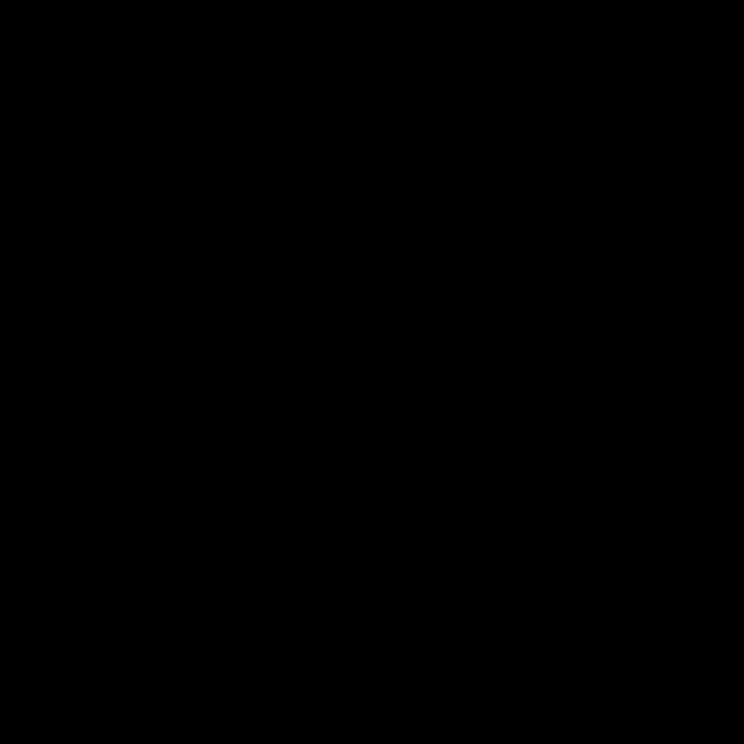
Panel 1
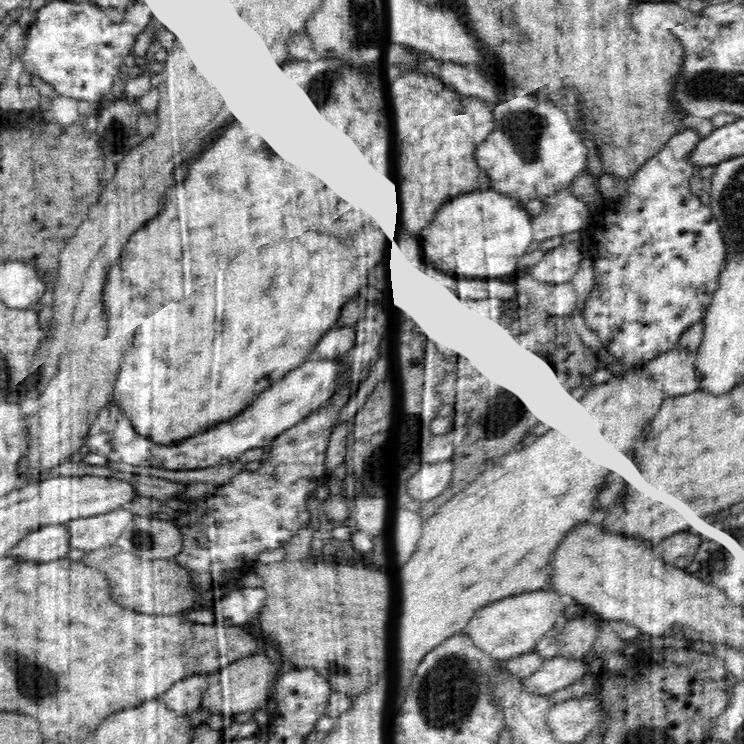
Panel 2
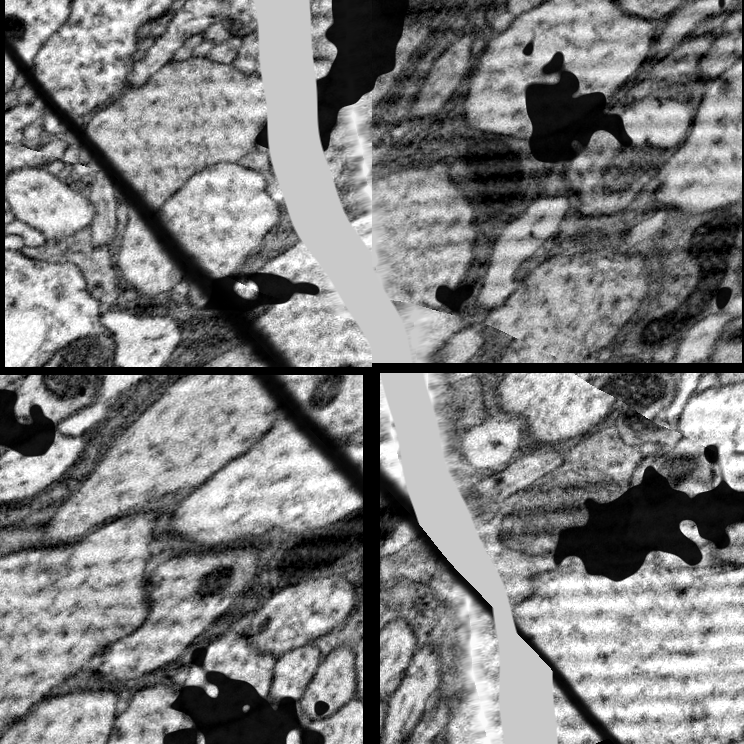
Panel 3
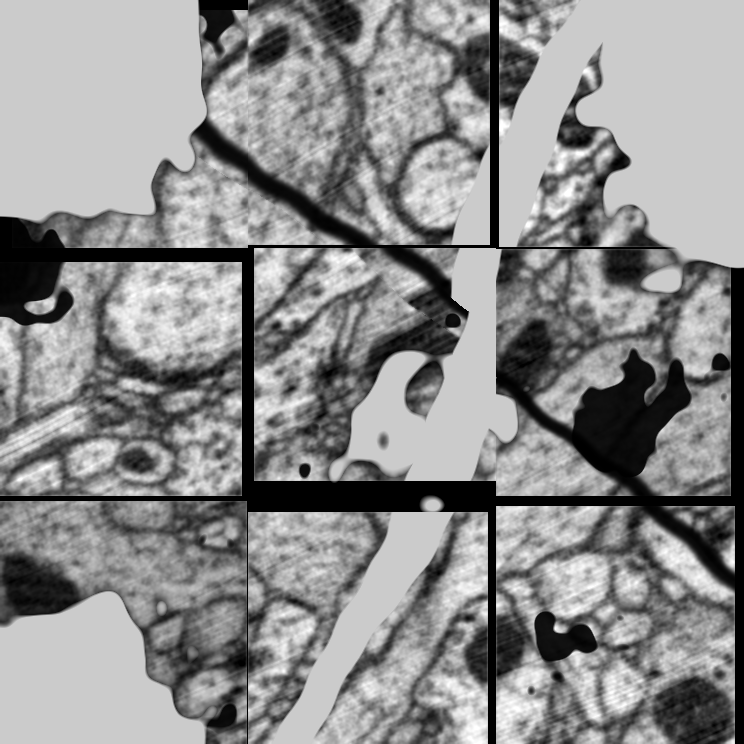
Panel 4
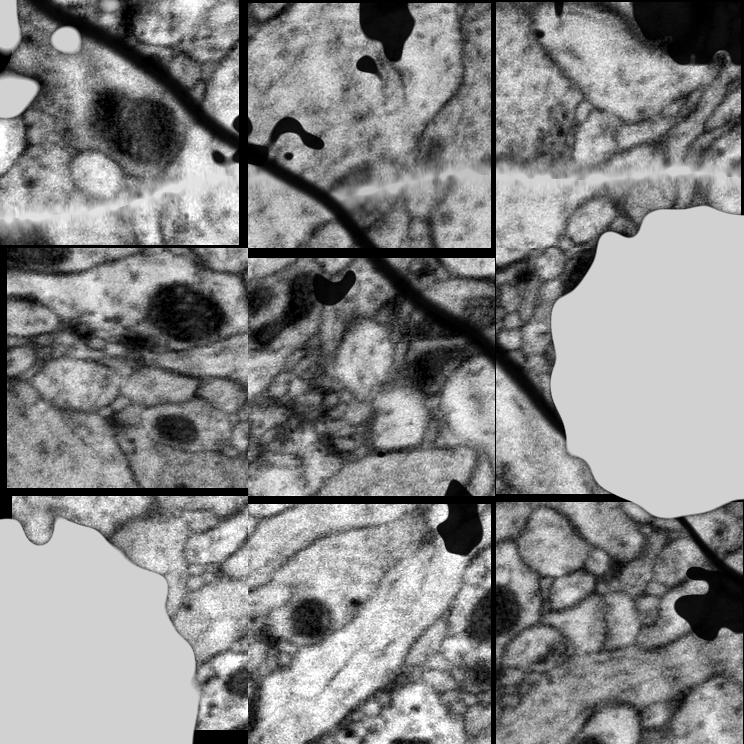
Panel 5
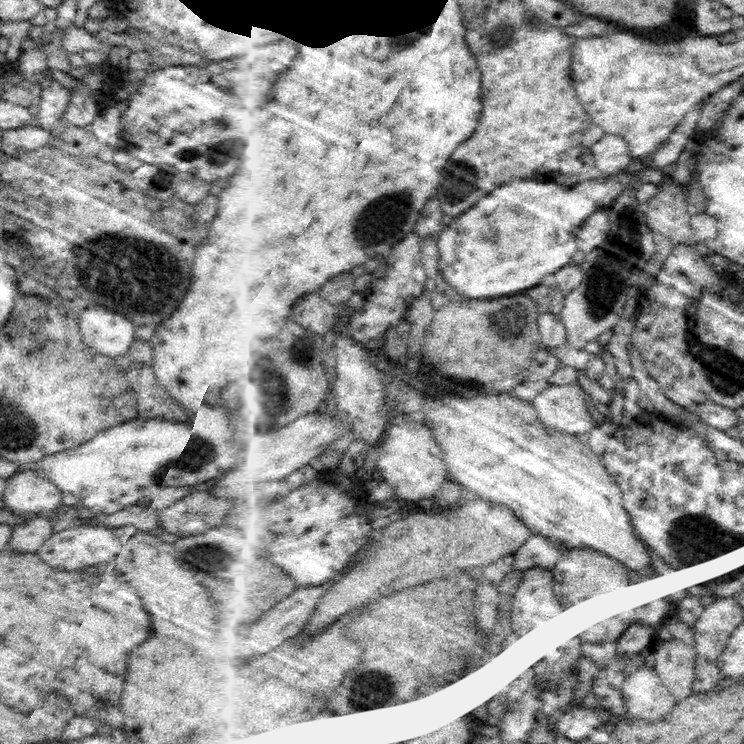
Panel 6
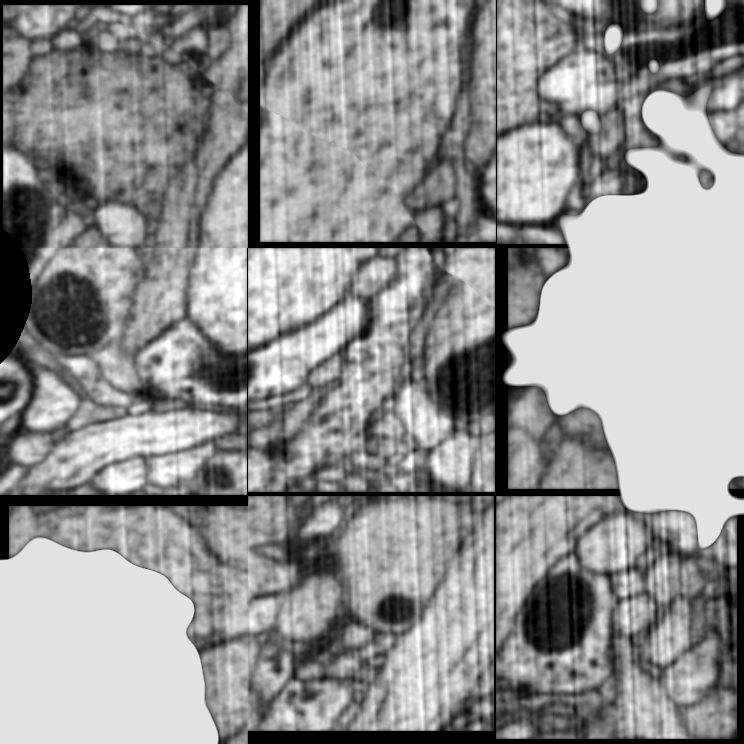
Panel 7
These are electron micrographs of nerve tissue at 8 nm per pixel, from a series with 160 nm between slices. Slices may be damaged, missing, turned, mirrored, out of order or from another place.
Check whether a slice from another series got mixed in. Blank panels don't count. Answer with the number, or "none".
3

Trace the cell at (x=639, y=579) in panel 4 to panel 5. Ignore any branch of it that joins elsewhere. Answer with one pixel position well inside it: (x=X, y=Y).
(x=584, y=624)

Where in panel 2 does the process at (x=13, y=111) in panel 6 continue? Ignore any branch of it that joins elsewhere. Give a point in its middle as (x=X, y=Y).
(x=74, y=47)

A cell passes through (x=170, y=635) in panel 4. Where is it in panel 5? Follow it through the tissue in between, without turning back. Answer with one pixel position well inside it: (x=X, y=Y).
(x=217, y=546)

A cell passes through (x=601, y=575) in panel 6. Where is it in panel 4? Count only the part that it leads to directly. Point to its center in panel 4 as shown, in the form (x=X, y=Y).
(x=572, y=584)

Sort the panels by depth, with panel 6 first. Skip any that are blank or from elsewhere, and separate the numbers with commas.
6, 5, 7, 2, 4

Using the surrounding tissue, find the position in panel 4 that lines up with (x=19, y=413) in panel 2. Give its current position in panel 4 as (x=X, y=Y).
(x=13, y=328)

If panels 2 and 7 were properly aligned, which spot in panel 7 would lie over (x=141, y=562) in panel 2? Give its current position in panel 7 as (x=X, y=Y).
(x=220, y=510)

